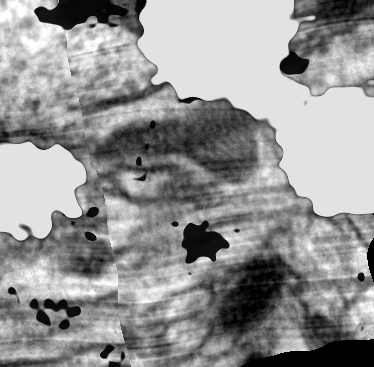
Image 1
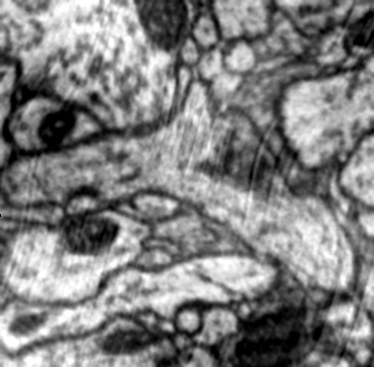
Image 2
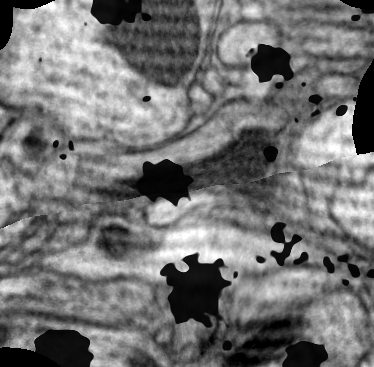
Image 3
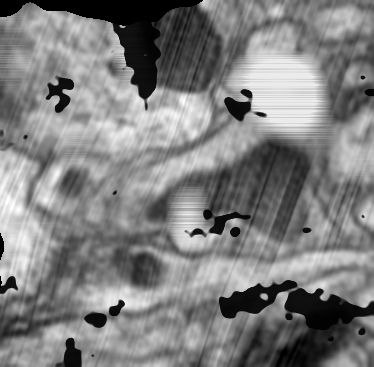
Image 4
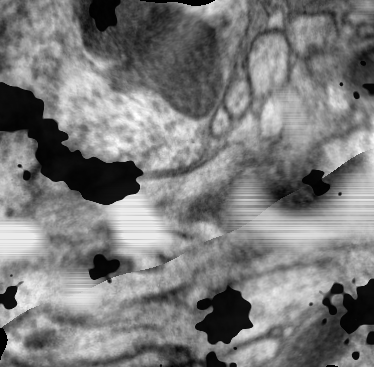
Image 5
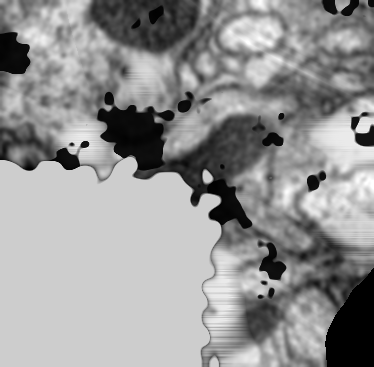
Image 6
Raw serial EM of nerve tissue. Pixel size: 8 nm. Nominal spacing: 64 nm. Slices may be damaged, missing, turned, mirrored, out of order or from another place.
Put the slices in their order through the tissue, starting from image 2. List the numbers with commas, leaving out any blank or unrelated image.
2, 5, 1, 4, 3, 6

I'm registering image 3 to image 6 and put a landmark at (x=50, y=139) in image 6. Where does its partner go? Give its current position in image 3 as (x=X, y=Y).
(x=56, y=117)

